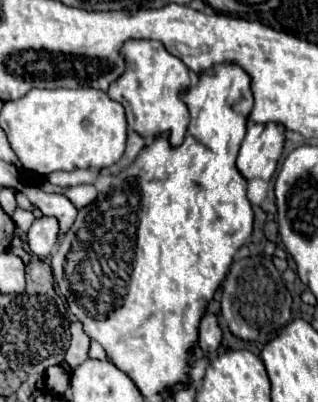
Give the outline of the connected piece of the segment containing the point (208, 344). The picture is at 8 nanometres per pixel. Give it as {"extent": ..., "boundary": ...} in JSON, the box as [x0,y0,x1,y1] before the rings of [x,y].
{"extent":[198,315,222,353],"boundary":[[[206,315],[198,329],[198,345],[204,353],[216,353],[220,349],[222,331],[218,327],[216,315]]]}

